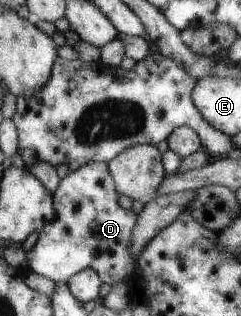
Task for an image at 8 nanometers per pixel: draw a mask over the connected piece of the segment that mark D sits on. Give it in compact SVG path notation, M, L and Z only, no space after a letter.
M92 162L70 172L59 182L54 194L55 218L38 231L39 239L34 248L26 253L27 271L42 275L56 284L67 284L70 277L84 269L94 269L103 283L116 285L126 281L132 273L136 262L131 255L132 231L137 223L137 215L132 210L122 209L118 204L119 194L108 165L103 162Z

